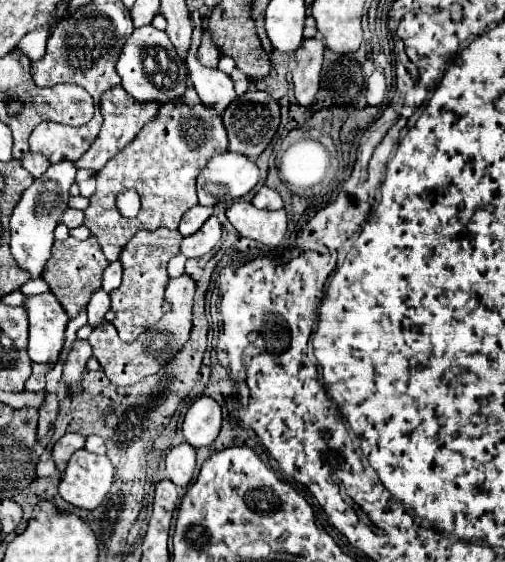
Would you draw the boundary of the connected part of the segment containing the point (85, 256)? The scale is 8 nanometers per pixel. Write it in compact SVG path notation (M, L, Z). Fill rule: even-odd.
M89 235L85 241L79 241L75 237L67 237L65 241L53 243L51 259L45 265L43 279L51 287L51 293L63 305L69 319L75 319L87 307L91 295L97 289L101 289L101 275L103 275L107 265L109 265L109 261L103 257L101 245L93 235Z

